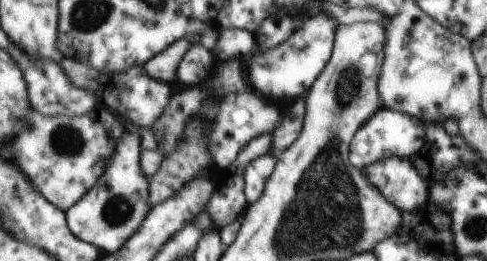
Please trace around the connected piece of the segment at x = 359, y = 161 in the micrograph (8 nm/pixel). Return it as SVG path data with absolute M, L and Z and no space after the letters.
M380 109L380 113L375 113L372 119L368 120L368 125L364 129L360 128L360 133L356 133L356 141L352 141L352 165L362 167L372 161L378 161L382 157L412 157L418 153L424 145L424 125L418 119L410 119L410 115L399 110Z

